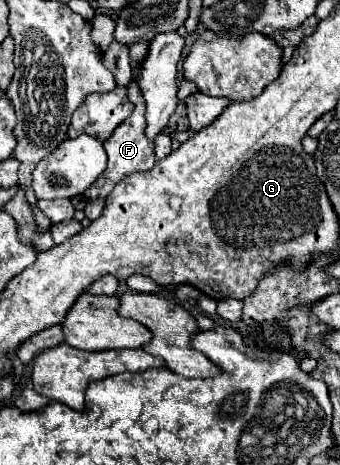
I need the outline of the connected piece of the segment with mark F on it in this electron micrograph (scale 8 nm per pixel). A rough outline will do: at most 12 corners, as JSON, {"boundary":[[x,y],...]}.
{"boundary":[[134,81],[132,115],[104,141],[108,167],[86,199],[106,197],[116,183],[156,163],[146,137],[146,103]]}

